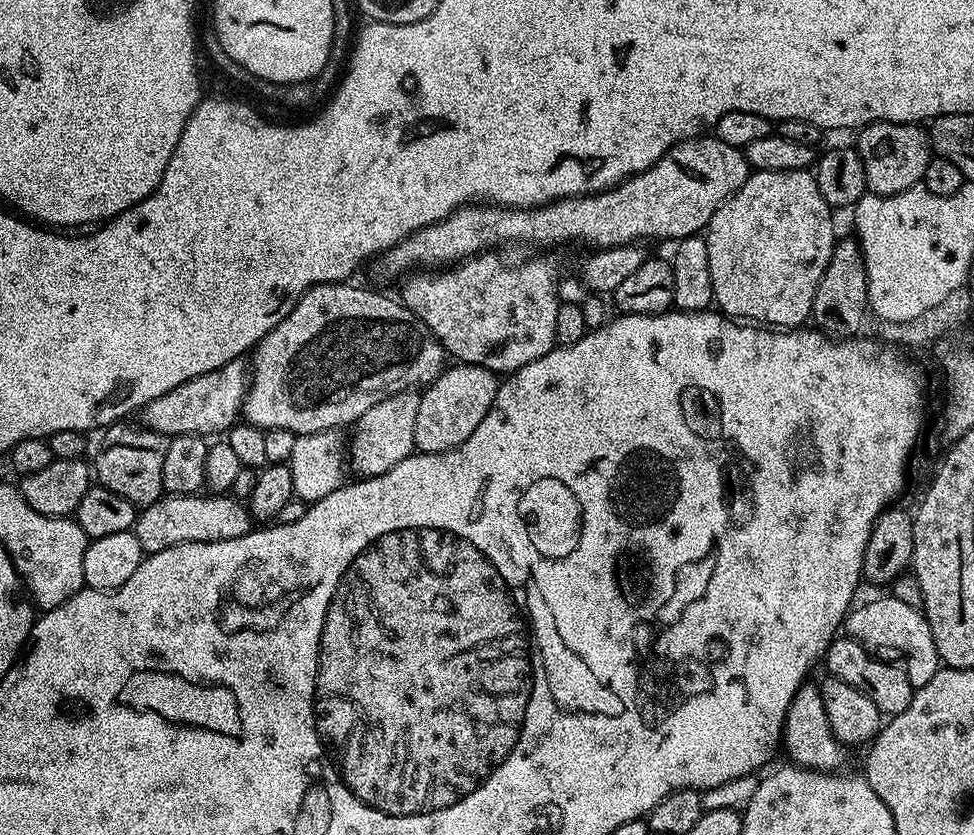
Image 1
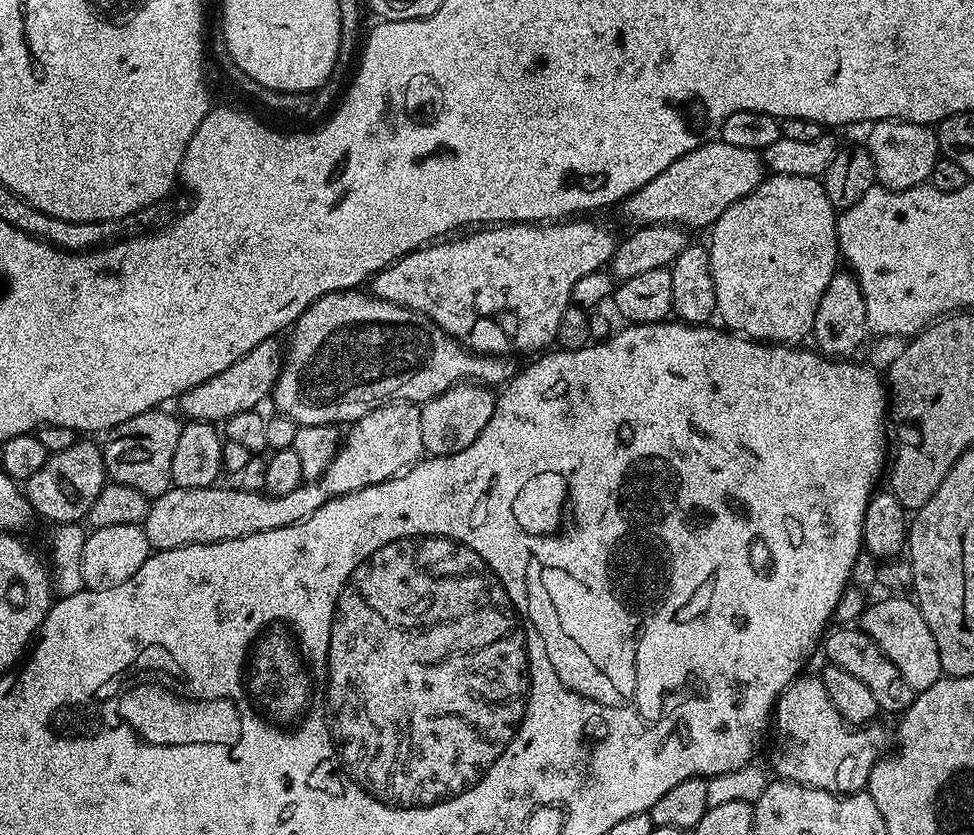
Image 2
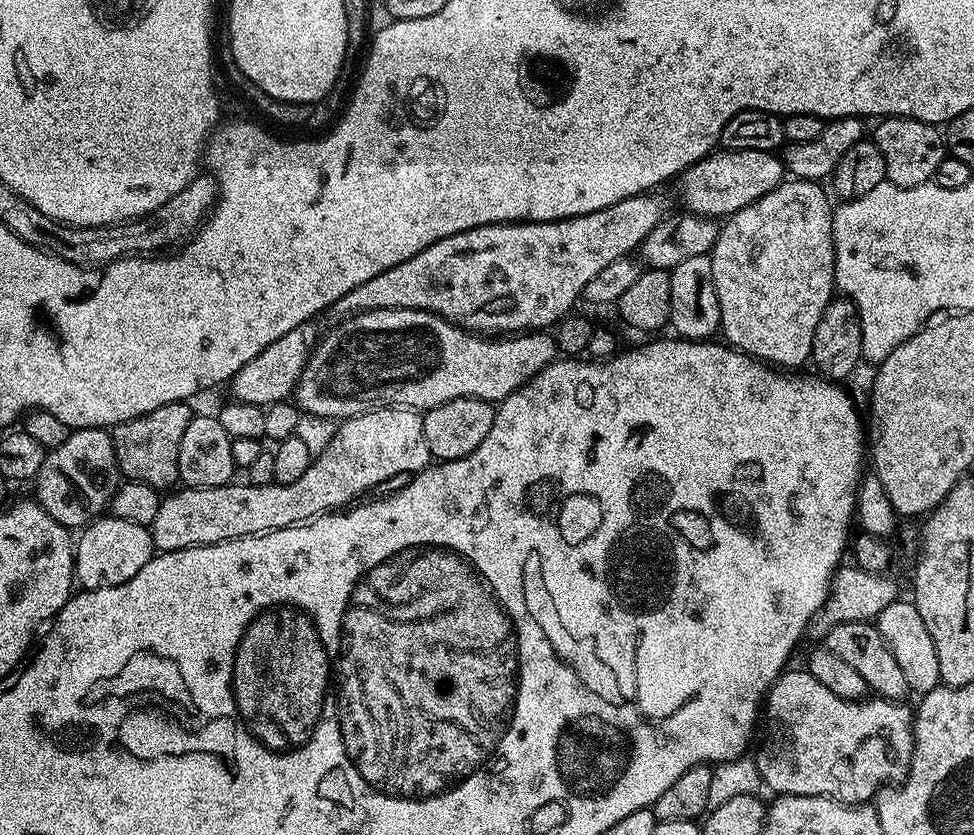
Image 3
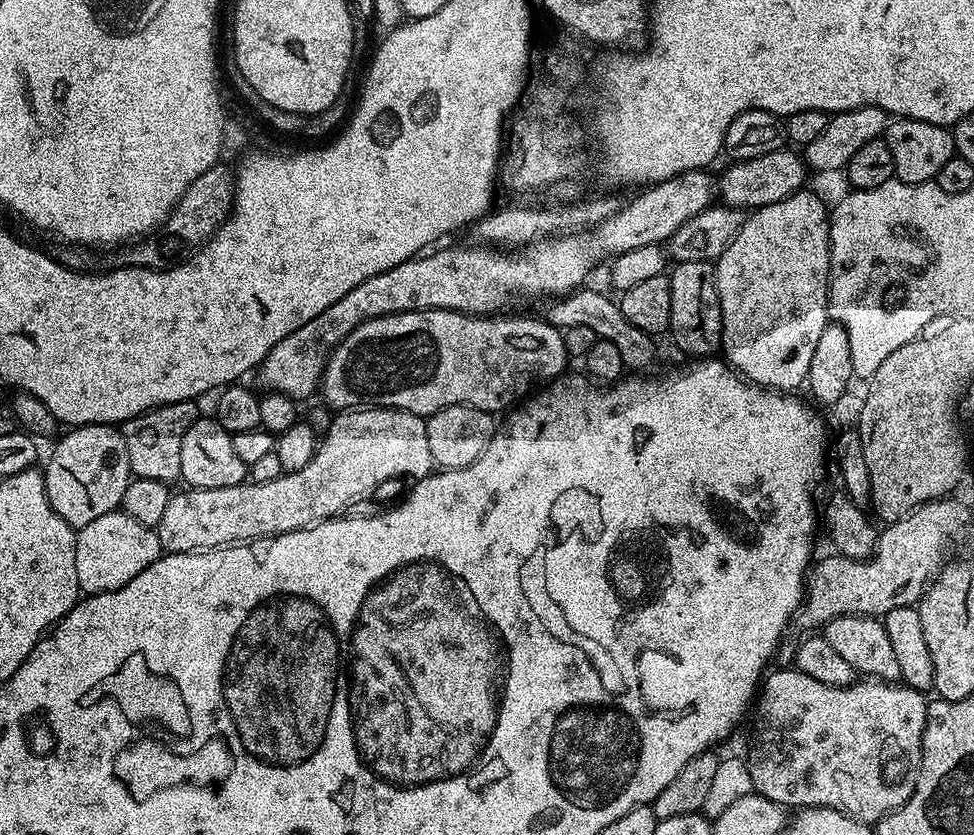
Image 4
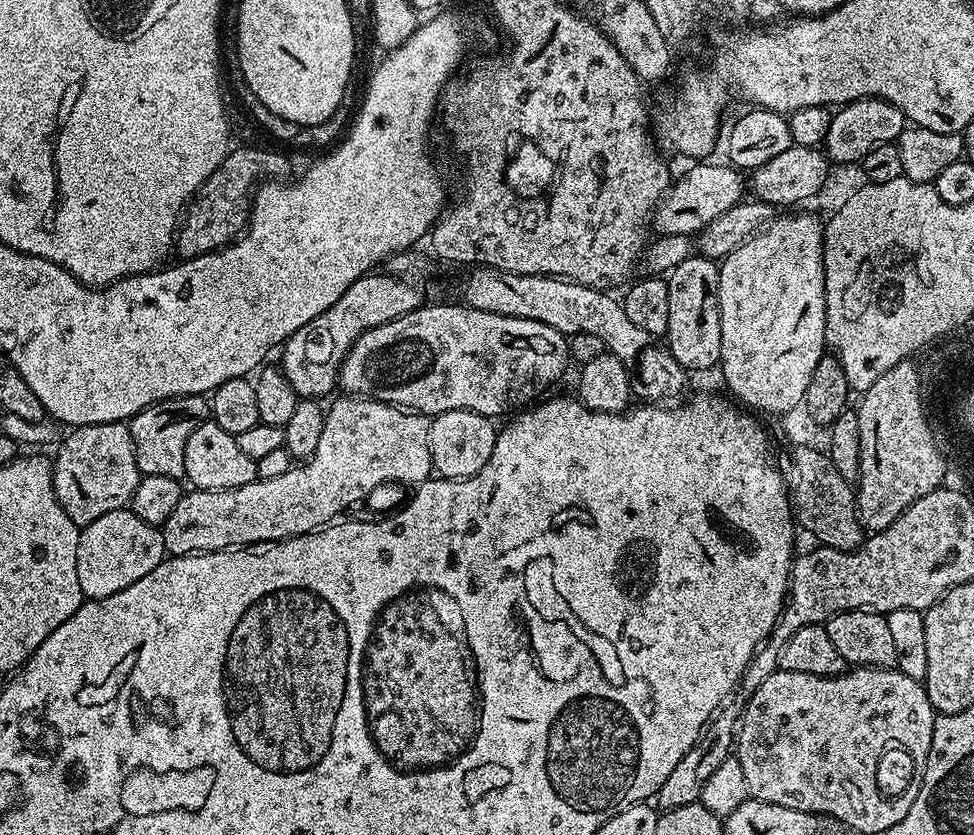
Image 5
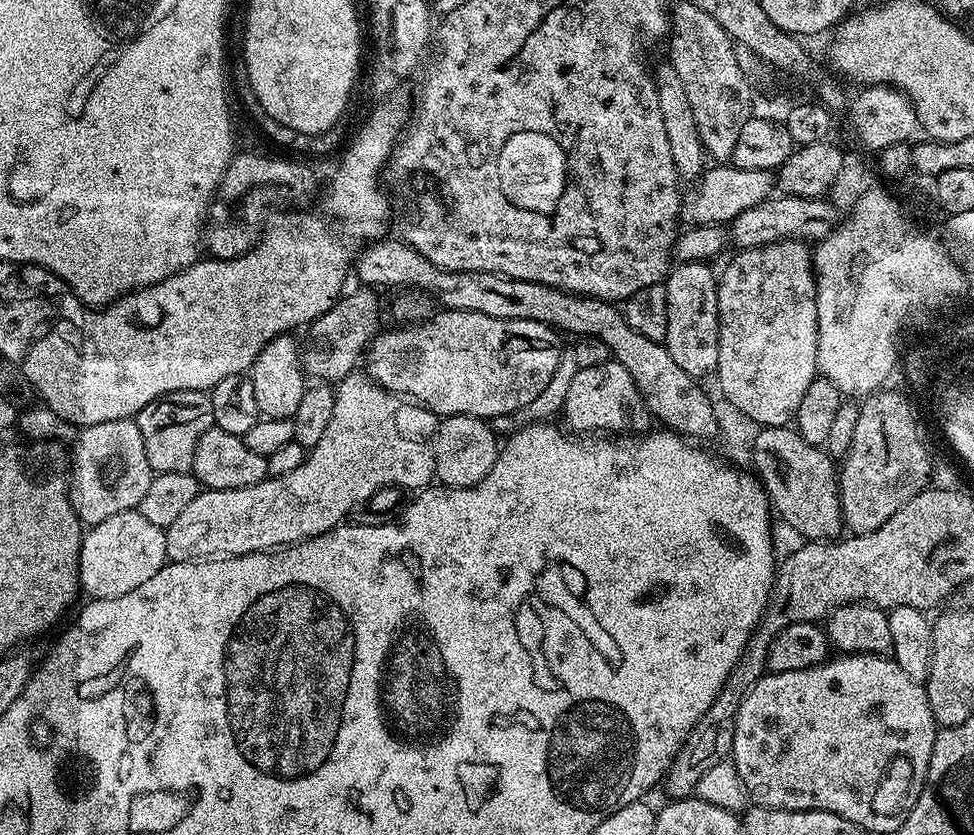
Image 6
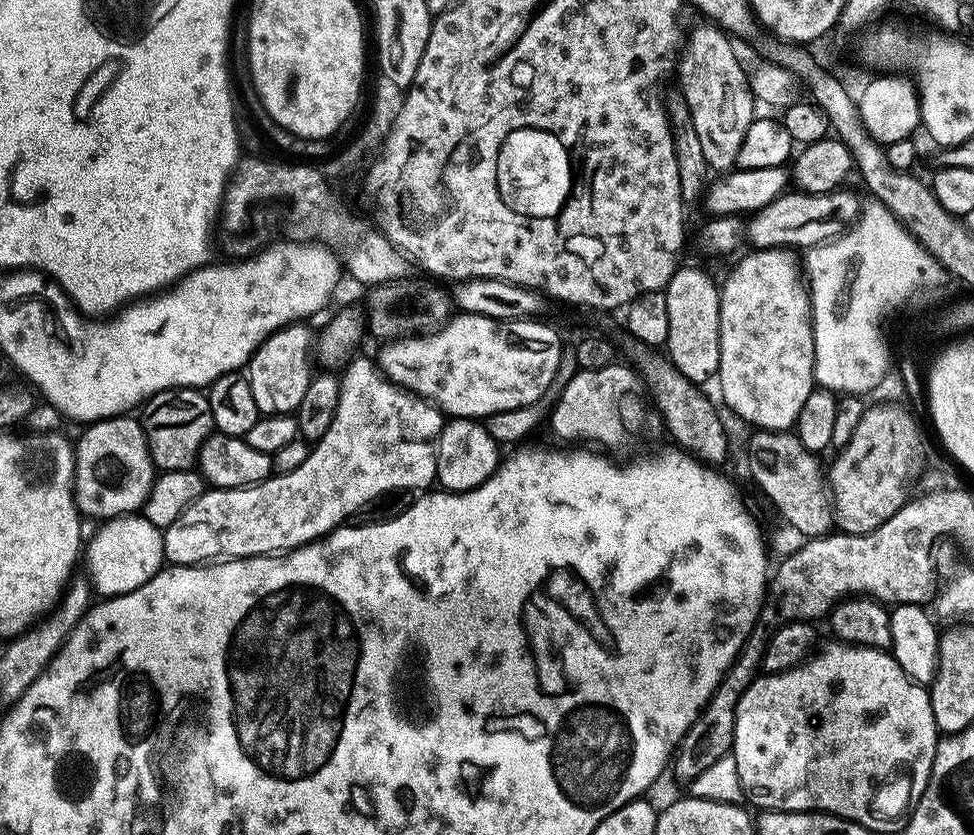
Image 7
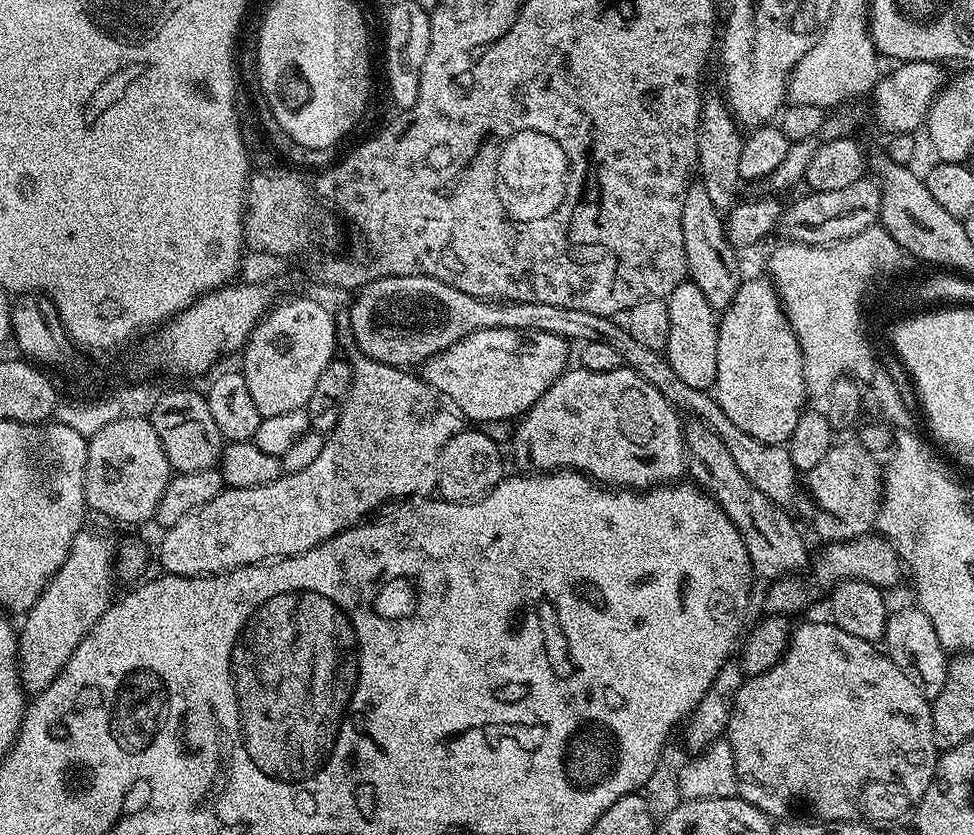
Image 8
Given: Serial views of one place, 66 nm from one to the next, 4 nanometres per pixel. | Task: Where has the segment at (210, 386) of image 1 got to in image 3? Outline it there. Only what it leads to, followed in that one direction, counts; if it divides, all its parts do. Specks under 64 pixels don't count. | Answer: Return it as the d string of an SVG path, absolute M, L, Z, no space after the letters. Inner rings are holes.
M309 322L282 334L282 338L278 338L278 342L270 342L270 346L266 346L258 358L250 358L250 362L246 362L246 366L242 366L242 370L238 370L238 374L232 377L231 395L242 402L261 406L287 401L295 393L308 356L316 346L318 331L314 325Z

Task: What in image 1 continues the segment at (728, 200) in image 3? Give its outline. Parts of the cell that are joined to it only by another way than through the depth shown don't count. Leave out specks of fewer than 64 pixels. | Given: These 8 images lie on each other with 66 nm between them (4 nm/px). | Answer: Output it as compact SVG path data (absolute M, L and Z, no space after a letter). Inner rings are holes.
M714 134L696 136L692 140L683 140L681 144L675 144L662 159L654 162L654 166L650 166L650 170L642 170L642 174L631 176L629 180L615 184L612 188L608 188L604 192L598 192L594 196L571 196L565 200L554 200L551 204L543 204L540 208L501 208L494 204L469 204L465 207L457 208L455 212L451 212L444 220L440 220L436 224L431 224L425 228L419 228L416 232L411 232L401 244L395 244L389 252L383 253L379 257L378 263L384 267L386 275L400 278L405 274L411 273L413 270L432 270L437 266L459 264L460 261L467 260L469 256L478 256L482 252L503 249L503 244L568 244L573 240L576 244L589 244L589 249L599 250L601 248L614 248L623 244L649 242L648 240L669 240L669 242L684 240L687 236L703 233L707 229L714 210L718 210L718 206L722 206L722 202L726 197L739 190L749 175L750 169L741 149L722 142Z

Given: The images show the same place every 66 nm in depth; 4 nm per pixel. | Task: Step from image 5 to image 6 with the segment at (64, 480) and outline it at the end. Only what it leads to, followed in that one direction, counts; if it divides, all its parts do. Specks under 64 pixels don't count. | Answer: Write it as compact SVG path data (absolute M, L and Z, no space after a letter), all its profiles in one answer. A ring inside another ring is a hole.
M135 419L81 427L75 442L76 445L70 448L68 501L81 525L96 525L114 514L139 509L154 473L150 462L146 462L142 430L138 430Z

